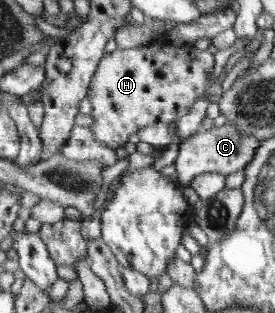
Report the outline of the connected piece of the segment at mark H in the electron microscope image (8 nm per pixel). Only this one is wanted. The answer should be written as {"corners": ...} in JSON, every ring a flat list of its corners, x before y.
{"corners":[[151,42,137,48,116,48,113,52,107,53,94,74,88,94,94,120,90,128,95,132,95,140,99,140,99,143,105,144,108,148,117,150,124,147,129,142,129,138,137,134,141,128,159,122,173,126,179,118,187,116,193,104,203,96,207,96,211,103,218,103,224,95,223,84,219,82,219,77,209,79,213,68,215,68,215,56,211,52,200,51,189,45,178,47,171,43]]}

